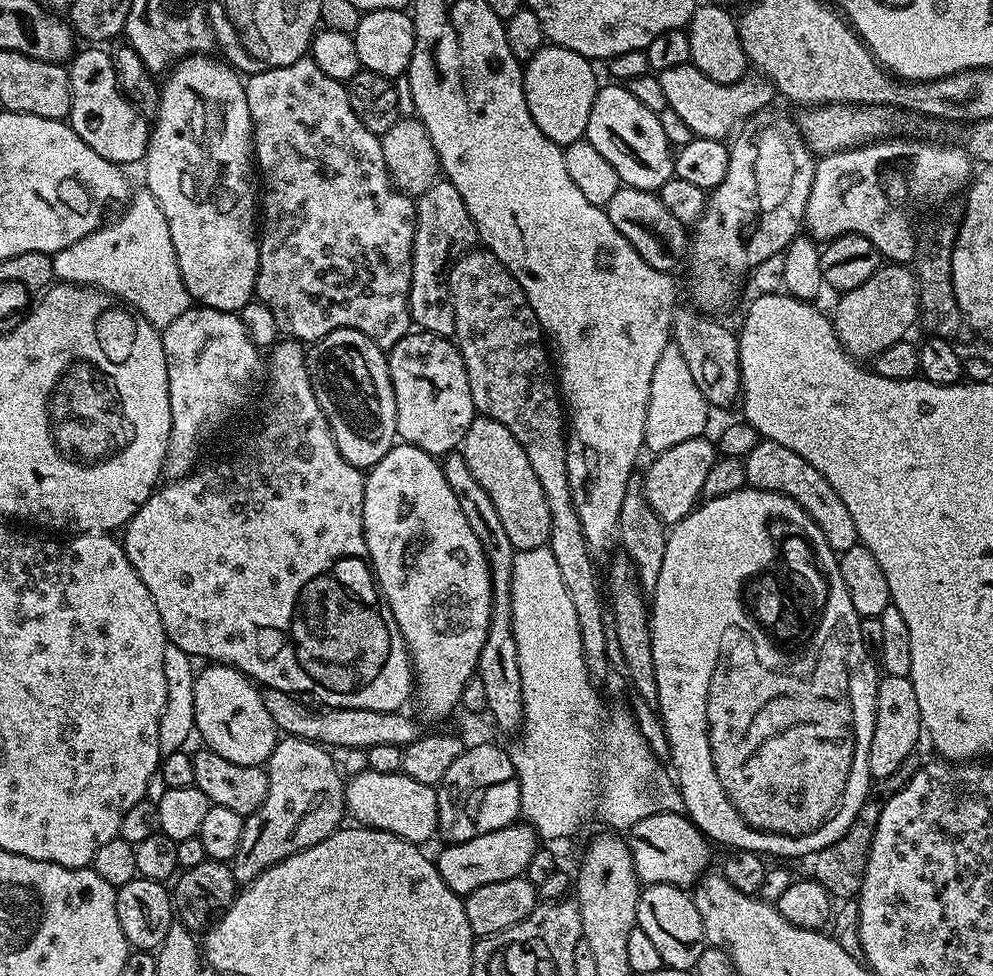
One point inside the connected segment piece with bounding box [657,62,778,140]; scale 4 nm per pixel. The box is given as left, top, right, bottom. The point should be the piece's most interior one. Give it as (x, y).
(713, 110)

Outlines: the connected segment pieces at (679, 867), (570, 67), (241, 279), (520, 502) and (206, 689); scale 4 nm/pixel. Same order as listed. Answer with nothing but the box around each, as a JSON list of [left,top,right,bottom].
[[627,812,710,890],[523,43,598,146],[142,54,260,313],[462,415,552,549],[194,663,278,766]]

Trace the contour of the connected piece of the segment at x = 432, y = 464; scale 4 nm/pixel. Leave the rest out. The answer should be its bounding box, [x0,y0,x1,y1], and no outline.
[364,443,492,720]

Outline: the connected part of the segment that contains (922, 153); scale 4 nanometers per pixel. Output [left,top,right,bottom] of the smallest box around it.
[803,138,974,266]

